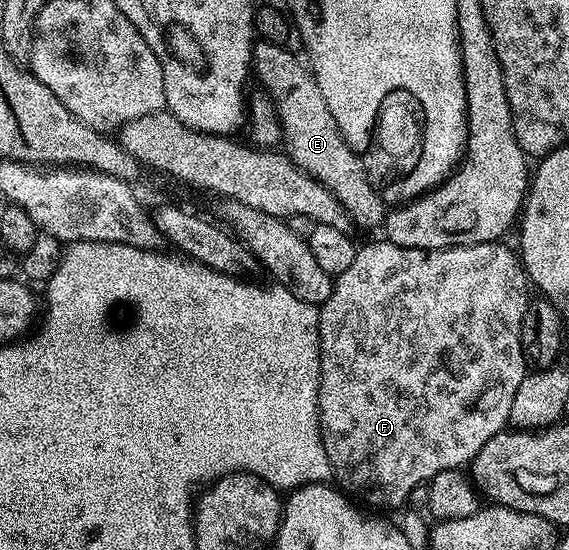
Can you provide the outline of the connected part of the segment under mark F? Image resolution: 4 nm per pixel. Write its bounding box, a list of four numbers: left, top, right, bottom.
[319,238,529,510]

